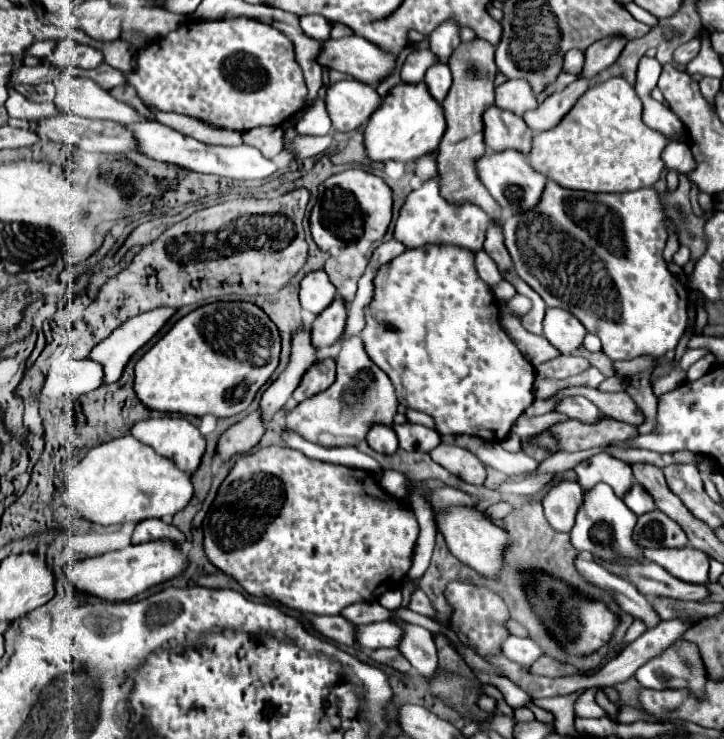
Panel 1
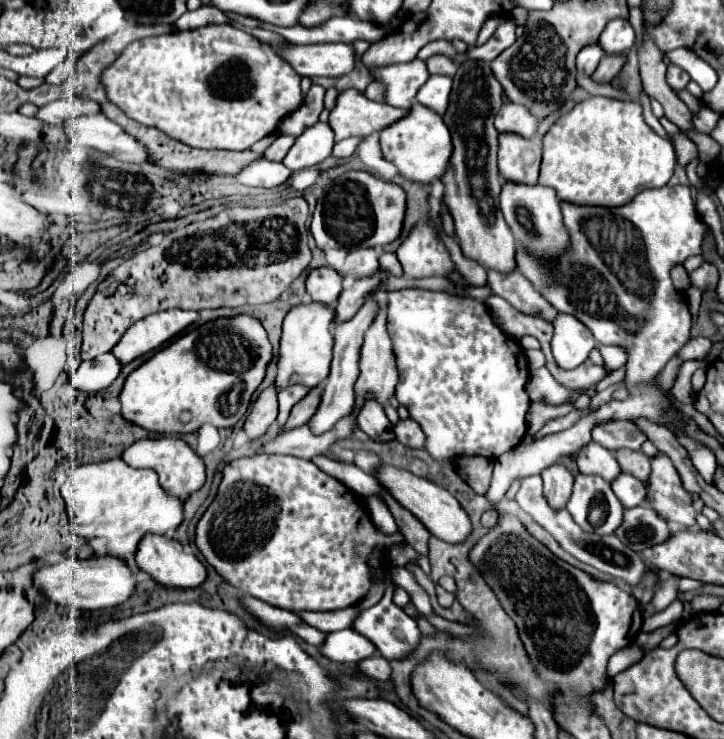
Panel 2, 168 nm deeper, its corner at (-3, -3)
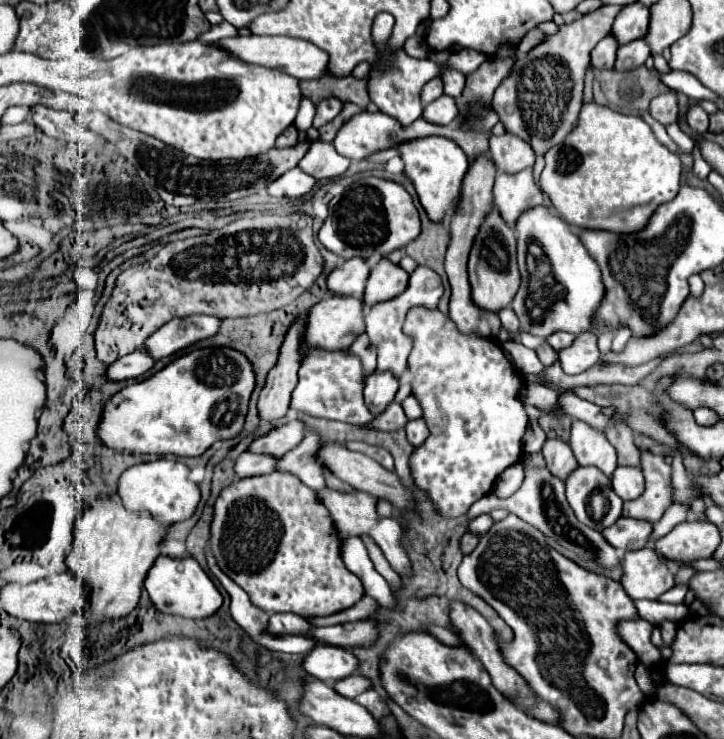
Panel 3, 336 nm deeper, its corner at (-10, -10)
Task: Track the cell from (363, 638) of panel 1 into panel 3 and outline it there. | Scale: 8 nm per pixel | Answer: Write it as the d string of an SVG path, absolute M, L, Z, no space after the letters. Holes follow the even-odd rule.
M316 644L312 652L304 658L302 668L318 680L336 682L346 676L352 676L358 668L358 660L354 660L354 654L348 654L348 650L344 648Z

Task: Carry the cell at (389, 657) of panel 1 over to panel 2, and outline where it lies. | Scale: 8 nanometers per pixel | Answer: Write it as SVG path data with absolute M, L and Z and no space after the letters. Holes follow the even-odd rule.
M373 655L369 659L363 659L359 663L359 669L373 677L373 679L379 679L379 681L387 681L391 677L391 665L389 665L389 659L385 659L383 655Z

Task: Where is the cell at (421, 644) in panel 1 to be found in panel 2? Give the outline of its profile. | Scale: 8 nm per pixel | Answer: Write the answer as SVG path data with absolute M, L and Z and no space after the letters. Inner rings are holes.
M391 582L385 589L383 599L381 599L377 605L373 605L371 609L365 609L365 611L355 619L353 629L359 631L361 635L369 637L369 639L375 643L375 647L379 649L379 653L381 653L383 657L387 657L387 659L405 659L405 657L409 657L409 655L417 649L417 645L421 643L421 631L419 631L415 619L409 617L401 607L397 607L397 605L393 603L392 598L395 587L396 585Z

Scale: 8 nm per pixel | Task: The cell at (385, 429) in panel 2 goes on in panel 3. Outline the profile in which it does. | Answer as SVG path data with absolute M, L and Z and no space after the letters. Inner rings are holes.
M374 370L372 374L368 374L364 398L366 398L366 406L374 410L374 416L384 412L384 408L394 400L396 392L398 392L398 378L392 372Z

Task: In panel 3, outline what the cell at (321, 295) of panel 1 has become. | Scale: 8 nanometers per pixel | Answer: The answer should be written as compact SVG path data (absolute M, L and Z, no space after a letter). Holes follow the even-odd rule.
M350 258L328 276L330 294L364 294L370 268L362 258Z

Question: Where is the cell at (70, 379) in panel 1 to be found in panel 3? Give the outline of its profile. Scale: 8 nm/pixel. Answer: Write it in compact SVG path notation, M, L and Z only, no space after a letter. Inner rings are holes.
M138 348L132 354L128 354L126 358L120 358L118 362L110 364L108 378L110 380L130 380L130 378L138 378L138 376L146 374L154 364L156 364L156 360L144 348Z

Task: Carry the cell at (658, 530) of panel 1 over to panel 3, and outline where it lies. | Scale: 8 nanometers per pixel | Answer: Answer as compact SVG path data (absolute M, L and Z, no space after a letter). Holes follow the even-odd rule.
M620 518L606 530L602 530L602 536L610 546L616 550L640 550L646 548L648 536L652 532L652 524L646 520L634 520L634 518Z

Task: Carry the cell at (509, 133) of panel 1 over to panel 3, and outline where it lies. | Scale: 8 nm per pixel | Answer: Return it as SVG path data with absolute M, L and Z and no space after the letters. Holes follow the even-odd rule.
M532 168L518 174L498 174L494 184L494 206L508 226L514 226L522 212L544 202L540 188L532 178Z

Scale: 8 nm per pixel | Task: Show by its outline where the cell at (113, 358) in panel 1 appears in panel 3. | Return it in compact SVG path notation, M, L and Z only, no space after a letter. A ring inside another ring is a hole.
M186 316L176 318L164 324L160 330L156 330L144 344L150 354L154 354L158 360L172 356L200 340L212 338L218 334L222 320L216 316Z

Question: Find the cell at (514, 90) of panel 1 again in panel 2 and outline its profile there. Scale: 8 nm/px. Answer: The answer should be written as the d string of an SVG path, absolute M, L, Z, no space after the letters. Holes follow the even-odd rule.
M507 101L495 117L495 127L497 131L515 131L523 137L531 137L539 127L539 119L521 103Z

